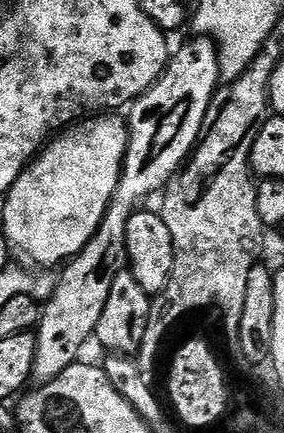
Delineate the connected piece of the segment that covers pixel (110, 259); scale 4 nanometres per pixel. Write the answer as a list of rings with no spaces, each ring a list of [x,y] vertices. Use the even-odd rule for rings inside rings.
[[[195,36],[194,41],[173,50],[166,70],[158,78],[155,85],[148,91],[141,93],[128,109],[128,128],[130,142],[126,148],[126,157],[122,161],[122,174],[118,180],[116,191],[106,208],[104,219],[100,227],[88,239],[84,248],[65,262],[62,274],[57,274],[52,295],[41,306],[42,318],[38,320],[36,330],[36,359],[34,360],[33,380],[38,385],[48,383],[60,375],[60,371],[75,364],[82,353],[82,348],[89,342],[96,331],[96,323],[100,323],[100,314],[104,311],[104,303],[108,303],[108,295],[112,291],[112,279],[123,268],[127,260],[126,228],[128,219],[139,208],[138,205],[145,197],[161,194],[175,173],[186,164],[191,153],[194,152],[206,123],[206,112],[212,103],[214,94],[220,85],[218,71],[218,46],[208,37]]]

